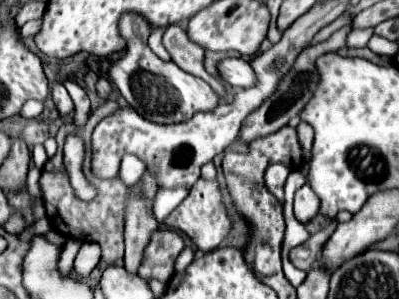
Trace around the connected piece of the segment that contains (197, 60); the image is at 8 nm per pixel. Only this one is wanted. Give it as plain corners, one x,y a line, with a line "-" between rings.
175,24
175,26
167,26
165,34
163,34
163,46
167,48
167,52
171,54
171,60
183,68
185,72
189,74
195,74
199,78
203,78
215,92
217,96
221,98
221,102
225,102
225,96
227,96
227,90
223,86
223,82
215,76
211,76
205,66
203,66
203,60
205,60
205,50
201,46
195,46
189,38
187,38
187,32

